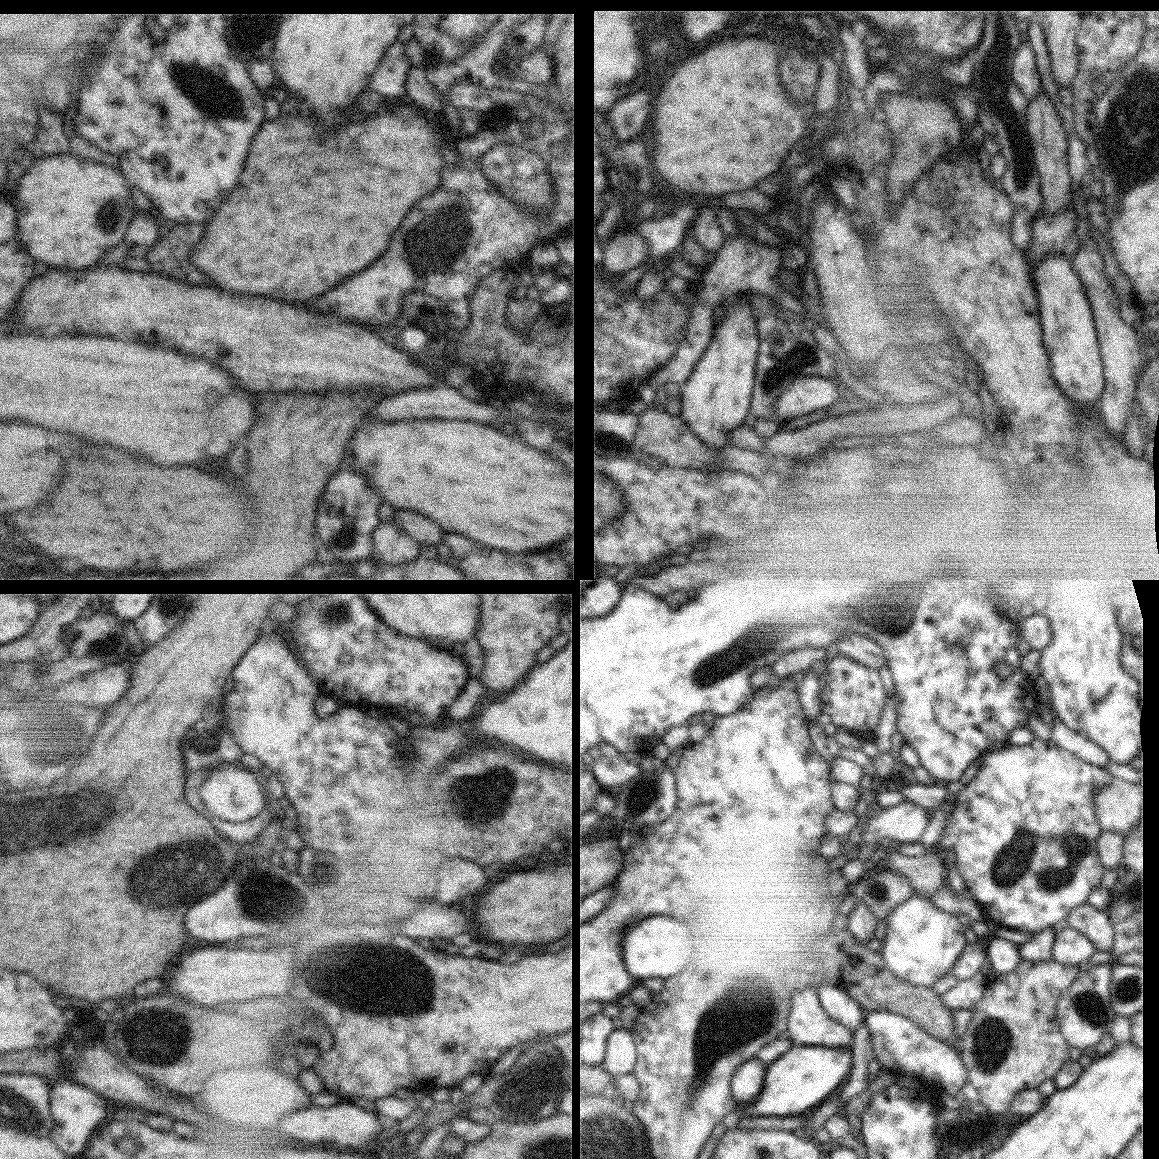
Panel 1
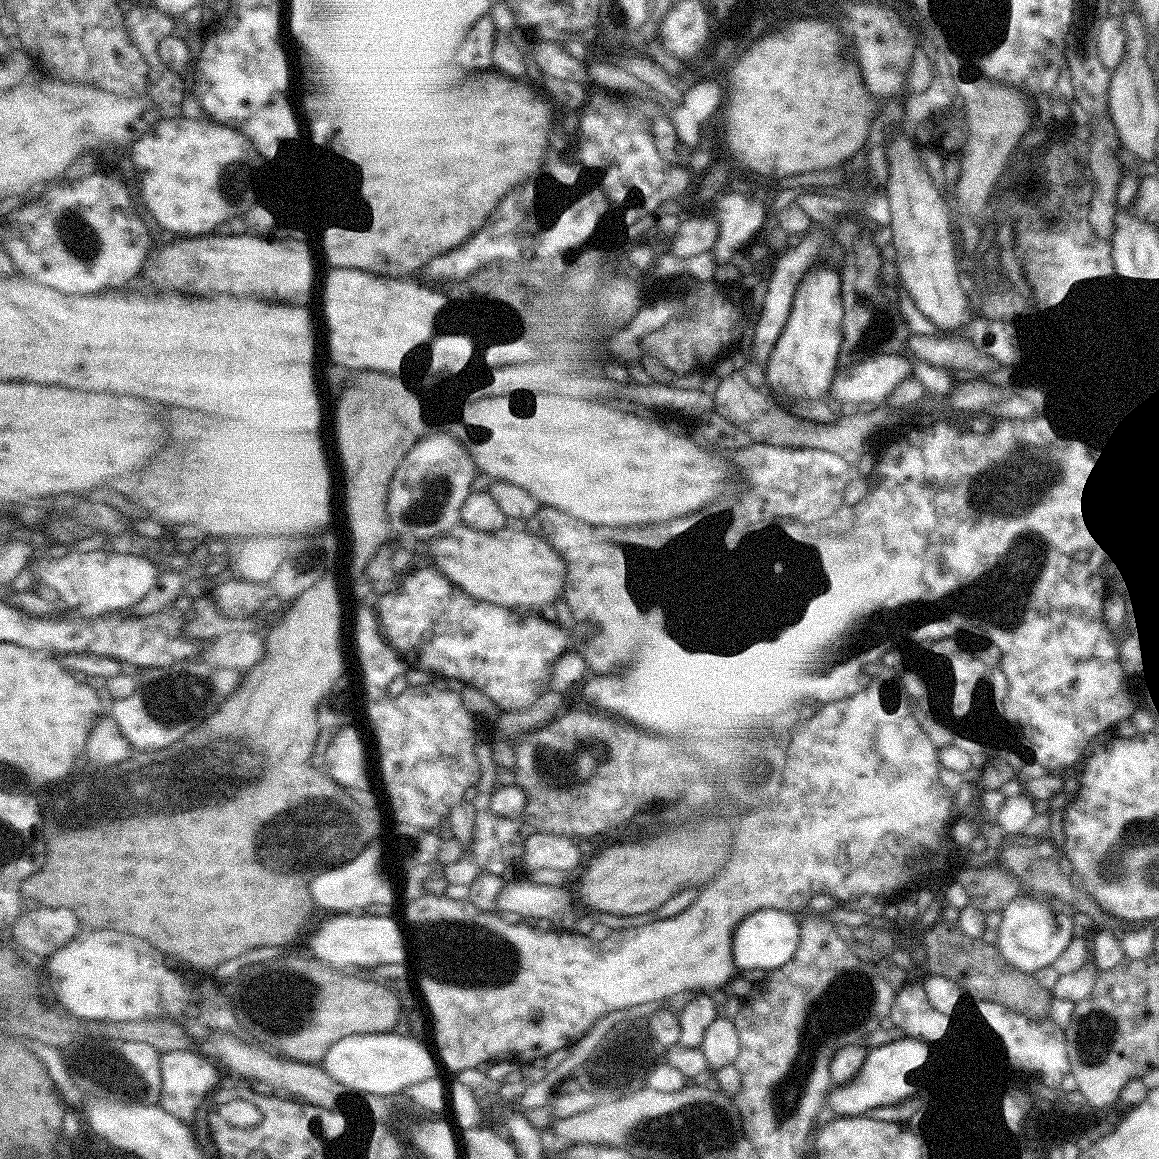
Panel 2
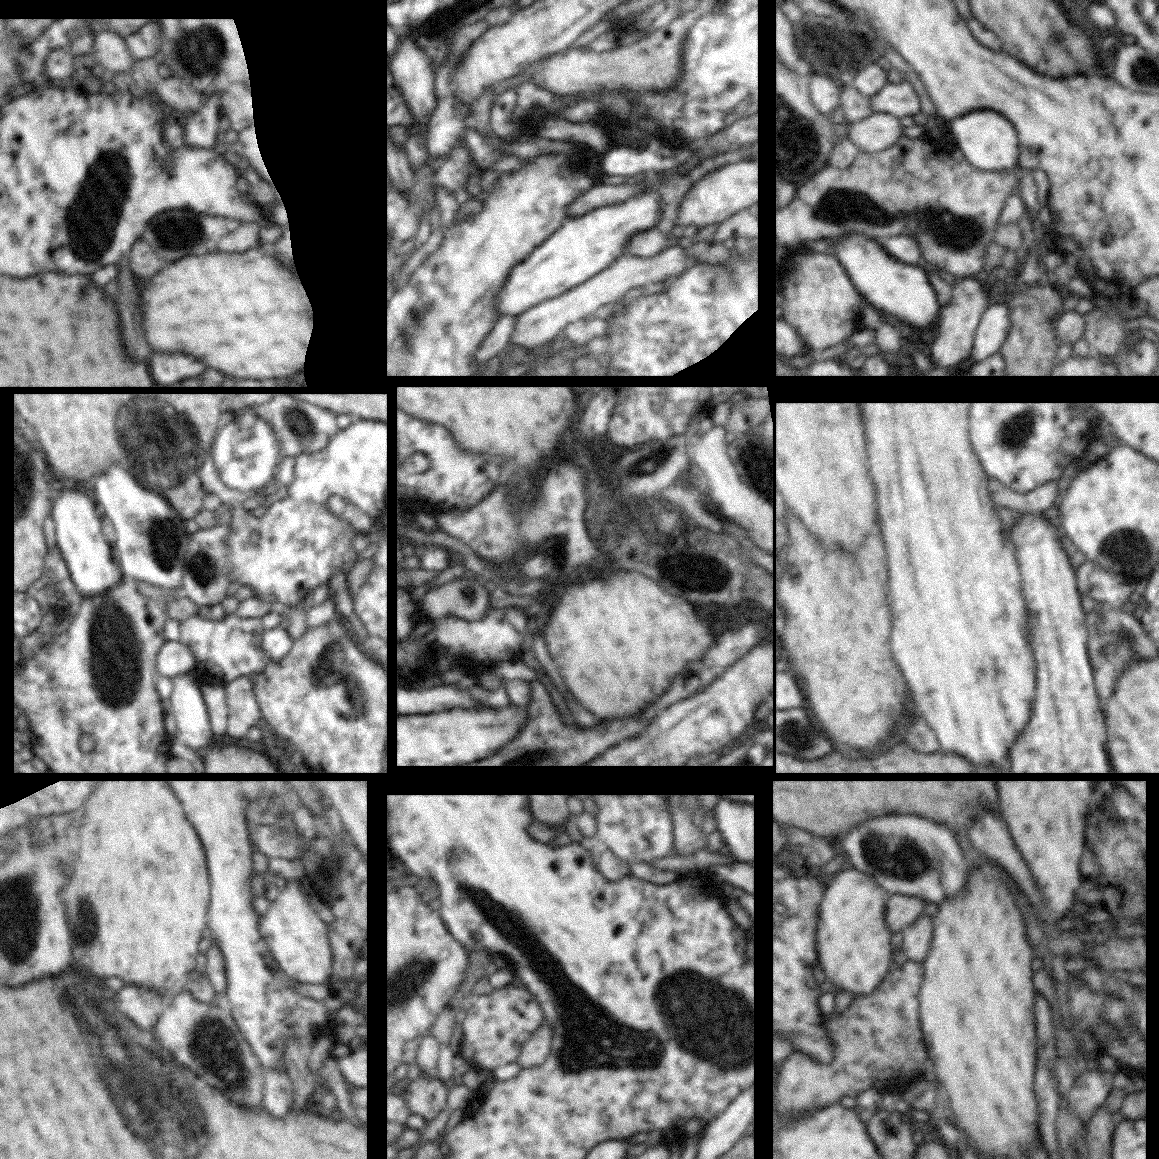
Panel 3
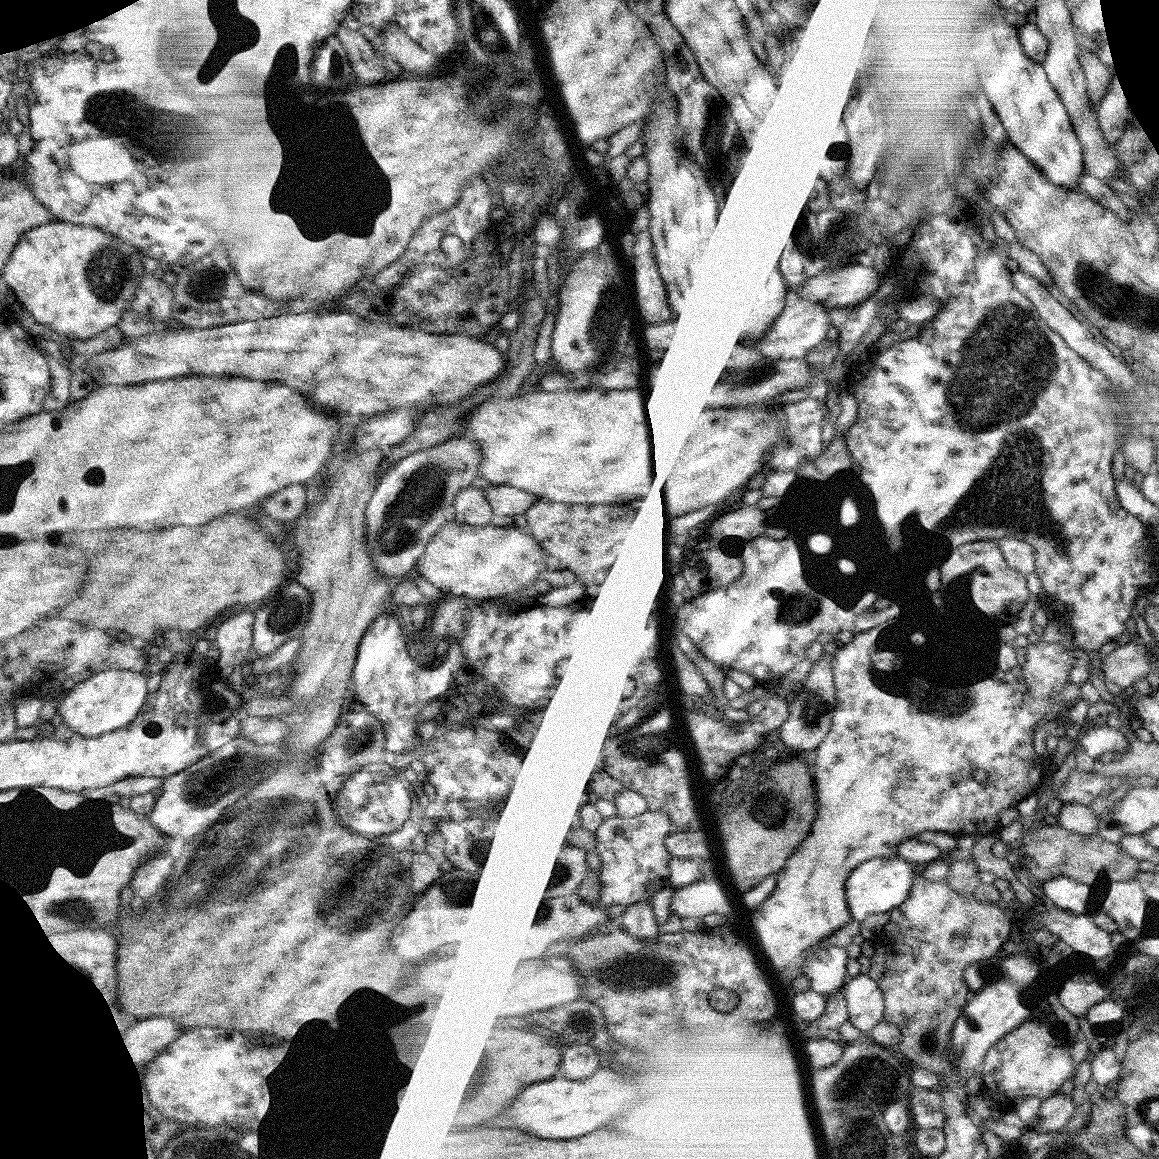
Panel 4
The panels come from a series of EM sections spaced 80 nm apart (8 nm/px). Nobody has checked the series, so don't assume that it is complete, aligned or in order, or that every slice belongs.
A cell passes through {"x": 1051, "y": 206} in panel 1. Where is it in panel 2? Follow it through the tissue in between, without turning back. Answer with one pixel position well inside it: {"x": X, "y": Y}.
{"x": 1134, "y": 108}

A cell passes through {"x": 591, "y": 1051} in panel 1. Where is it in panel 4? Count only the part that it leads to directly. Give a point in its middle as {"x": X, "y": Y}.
{"x": 827, "y": 968}

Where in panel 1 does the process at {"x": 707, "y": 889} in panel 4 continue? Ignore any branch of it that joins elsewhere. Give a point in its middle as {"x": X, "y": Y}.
{"x": 433, "y": 921}

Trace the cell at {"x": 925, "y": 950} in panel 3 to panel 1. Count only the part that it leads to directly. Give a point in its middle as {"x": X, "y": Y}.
{"x": 422, "y": 528}

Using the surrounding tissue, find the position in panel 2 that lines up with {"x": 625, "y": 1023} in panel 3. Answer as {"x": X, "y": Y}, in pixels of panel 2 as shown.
{"x": 996, "y": 560}

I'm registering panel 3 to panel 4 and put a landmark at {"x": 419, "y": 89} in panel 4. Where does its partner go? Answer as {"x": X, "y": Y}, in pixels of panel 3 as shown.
{"x": 571, "y": 415}

